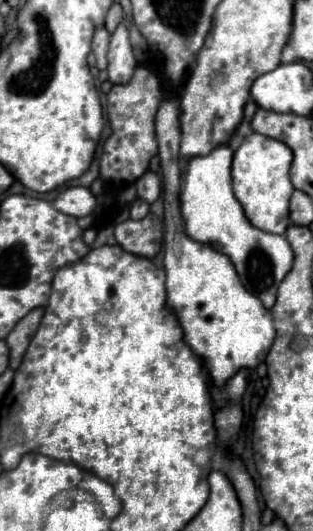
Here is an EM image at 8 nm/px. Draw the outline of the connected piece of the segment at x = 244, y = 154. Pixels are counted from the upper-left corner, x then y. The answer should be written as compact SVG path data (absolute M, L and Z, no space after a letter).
M253 133L233 155L233 189L237 201L243 205L249 223L261 231L283 235L289 227L289 199L293 185L289 181L289 167L293 161L291 149L283 141Z

